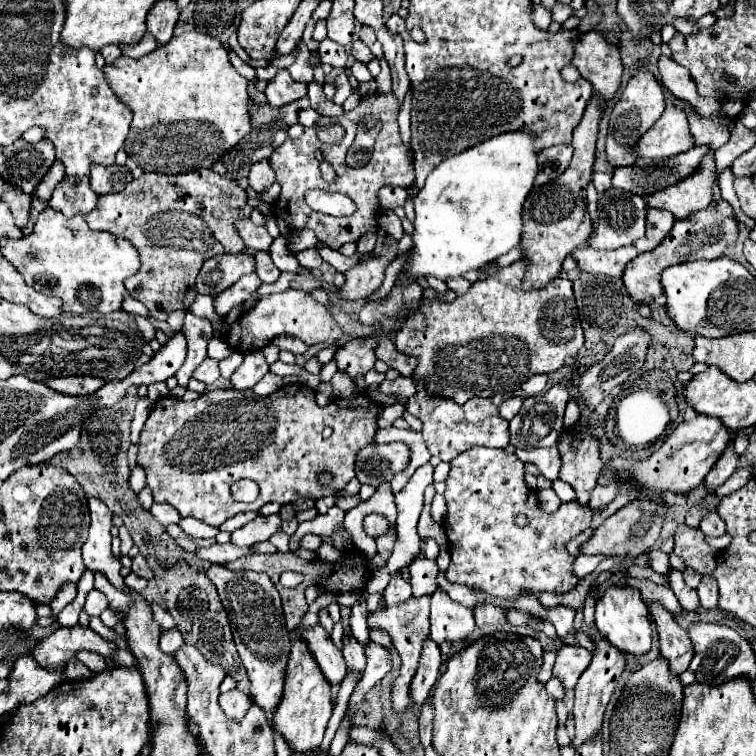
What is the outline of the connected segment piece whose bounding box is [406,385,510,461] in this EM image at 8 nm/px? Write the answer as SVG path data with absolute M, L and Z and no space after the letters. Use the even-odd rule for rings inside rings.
M420 385L416 395L408 399L406 411L424 423L422 435L424 435L426 447L432 455L440 457L442 461L452 461L456 455L472 449L474 445L506 447L510 443L508 421L500 417L498 407L492 403L492 399L474 397L474 399L468 399L464 405L458 405L452 399L428 395L426 387Z

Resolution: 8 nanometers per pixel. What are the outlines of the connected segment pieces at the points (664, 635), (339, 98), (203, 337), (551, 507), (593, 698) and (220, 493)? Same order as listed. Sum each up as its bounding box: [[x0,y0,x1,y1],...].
[[648,603,692,675],[332,73,352,105],[176,311,214,387],[538,489,560,513],[572,627,626,747],[138,383,384,527]]

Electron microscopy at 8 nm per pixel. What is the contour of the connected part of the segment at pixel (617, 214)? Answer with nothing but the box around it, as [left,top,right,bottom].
[590,189,646,249]

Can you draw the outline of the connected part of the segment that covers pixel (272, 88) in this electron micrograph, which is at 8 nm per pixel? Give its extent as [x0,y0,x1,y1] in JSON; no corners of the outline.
[264,71,308,107]

